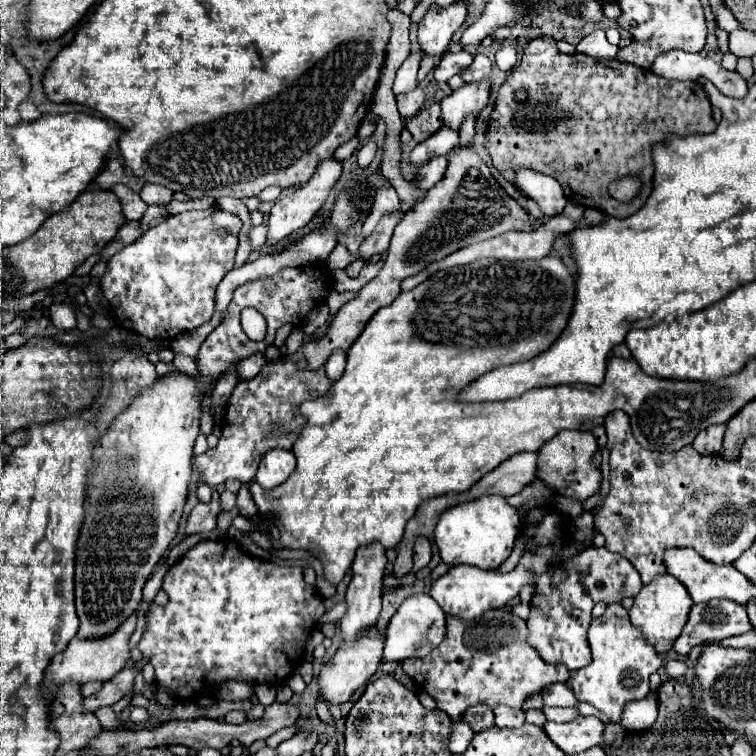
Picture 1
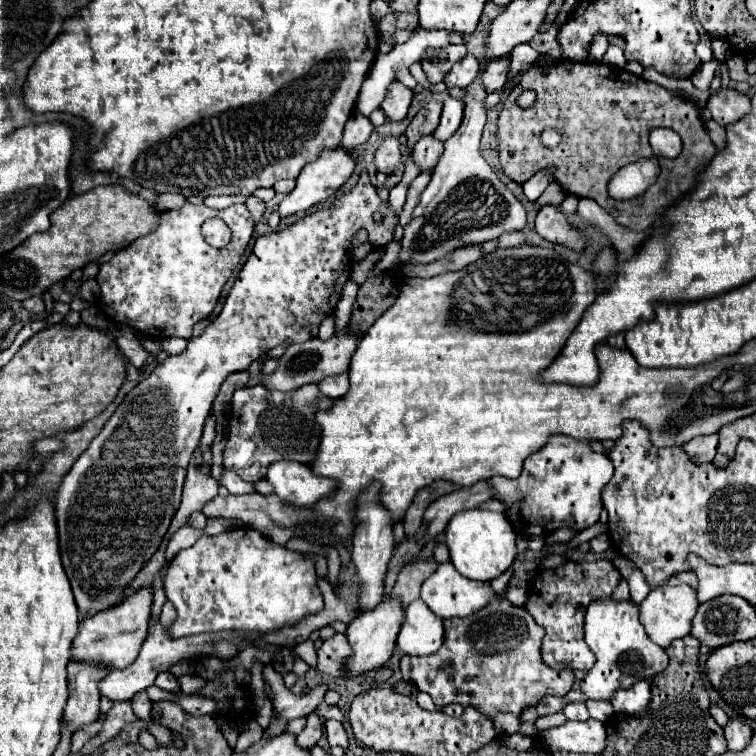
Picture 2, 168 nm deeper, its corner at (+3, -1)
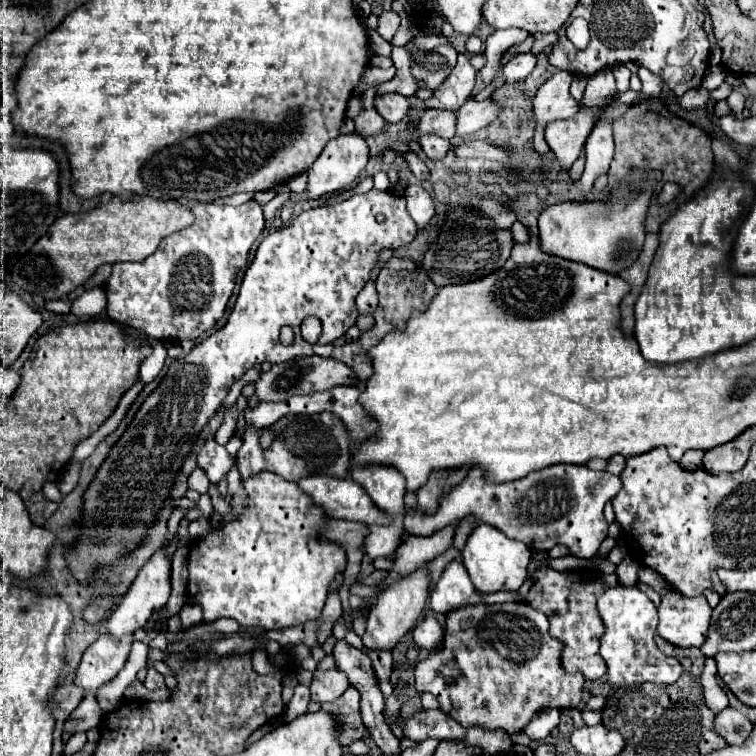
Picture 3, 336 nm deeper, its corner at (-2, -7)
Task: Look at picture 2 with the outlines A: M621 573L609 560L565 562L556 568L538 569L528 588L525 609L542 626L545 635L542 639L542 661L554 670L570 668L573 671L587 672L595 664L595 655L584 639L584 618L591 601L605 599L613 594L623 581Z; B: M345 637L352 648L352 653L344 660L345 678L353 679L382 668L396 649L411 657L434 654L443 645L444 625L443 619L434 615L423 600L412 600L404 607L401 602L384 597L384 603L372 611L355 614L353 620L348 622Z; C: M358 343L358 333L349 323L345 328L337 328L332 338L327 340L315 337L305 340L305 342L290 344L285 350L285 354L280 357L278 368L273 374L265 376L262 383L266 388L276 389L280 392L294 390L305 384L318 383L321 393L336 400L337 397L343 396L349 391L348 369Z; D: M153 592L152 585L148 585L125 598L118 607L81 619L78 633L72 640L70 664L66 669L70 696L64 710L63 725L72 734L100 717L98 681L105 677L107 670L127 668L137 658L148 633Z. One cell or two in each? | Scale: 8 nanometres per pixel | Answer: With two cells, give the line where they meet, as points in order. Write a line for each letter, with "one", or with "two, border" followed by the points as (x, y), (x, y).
A: one
B: two, border (404, 607), (403, 618), (395, 640), (396, 648)
C: two, border (347, 372), (342, 371), (326, 375), (318, 383)
D: two, border (70, 663), (83, 662), (86, 665), (106, 670)

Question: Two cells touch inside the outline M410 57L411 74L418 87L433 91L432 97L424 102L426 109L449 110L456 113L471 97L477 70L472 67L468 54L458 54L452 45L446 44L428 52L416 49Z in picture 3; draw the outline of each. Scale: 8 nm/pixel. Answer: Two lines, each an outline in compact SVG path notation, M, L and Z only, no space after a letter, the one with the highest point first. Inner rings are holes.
M452 45L438 46L434 50L422 52L416 49L410 54L410 70L419 88L436 90L452 67L457 64L458 52Z
M460 53L457 64L447 75L446 80L433 90L432 97L424 102L426 109L441 109L457 112L471 97L476 83L476 73L468 54Z

